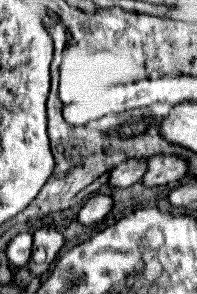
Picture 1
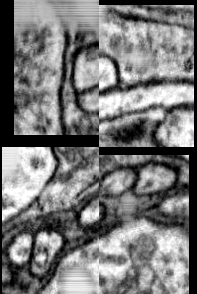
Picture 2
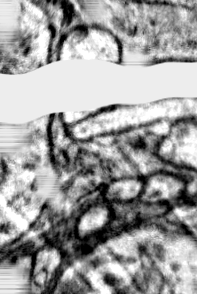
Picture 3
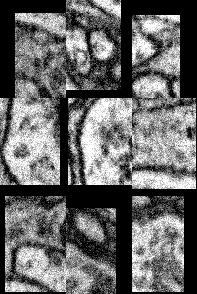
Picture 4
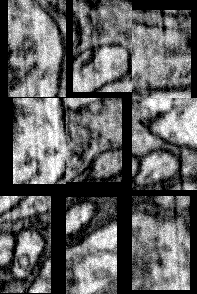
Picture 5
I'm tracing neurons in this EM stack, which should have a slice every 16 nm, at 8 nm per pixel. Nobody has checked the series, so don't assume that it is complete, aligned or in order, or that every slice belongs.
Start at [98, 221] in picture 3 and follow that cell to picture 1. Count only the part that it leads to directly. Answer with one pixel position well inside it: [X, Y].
[98, 207]

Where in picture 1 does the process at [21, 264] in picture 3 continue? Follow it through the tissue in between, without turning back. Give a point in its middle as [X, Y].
[19, 251]

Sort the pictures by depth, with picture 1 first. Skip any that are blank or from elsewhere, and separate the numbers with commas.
1, 2, 3, 4, 5

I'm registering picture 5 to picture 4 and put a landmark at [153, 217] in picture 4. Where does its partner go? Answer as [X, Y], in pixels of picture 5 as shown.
[154, 214]

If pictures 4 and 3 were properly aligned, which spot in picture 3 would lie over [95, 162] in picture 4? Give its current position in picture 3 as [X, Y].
[36, 59]

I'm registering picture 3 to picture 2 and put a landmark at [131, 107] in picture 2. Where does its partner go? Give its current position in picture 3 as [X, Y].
[136, 121]

